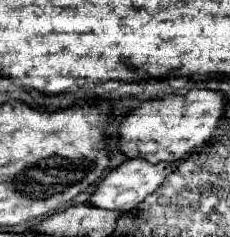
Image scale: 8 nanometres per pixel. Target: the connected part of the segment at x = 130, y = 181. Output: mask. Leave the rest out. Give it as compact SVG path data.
M142 158L126 160L118 168L114 168L106 178L100 180L100 184L96 186L96 190L90 194L90 198L86 202L90 206L96 206L96 208L130 212L132 208L136 208L136 204L140 204L146 196L150 196L170 172L172 172L170 164L148 164Z

